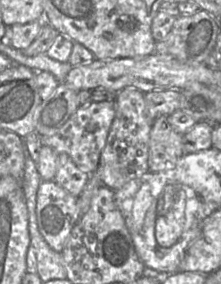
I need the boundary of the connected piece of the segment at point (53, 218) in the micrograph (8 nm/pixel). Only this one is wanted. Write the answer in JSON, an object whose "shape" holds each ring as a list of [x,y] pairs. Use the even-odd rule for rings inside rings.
{"shape":[[[55,180],[42,181],[37,191],[36,221],[47,244],[61,253],[78,221],[77,197]]]}

